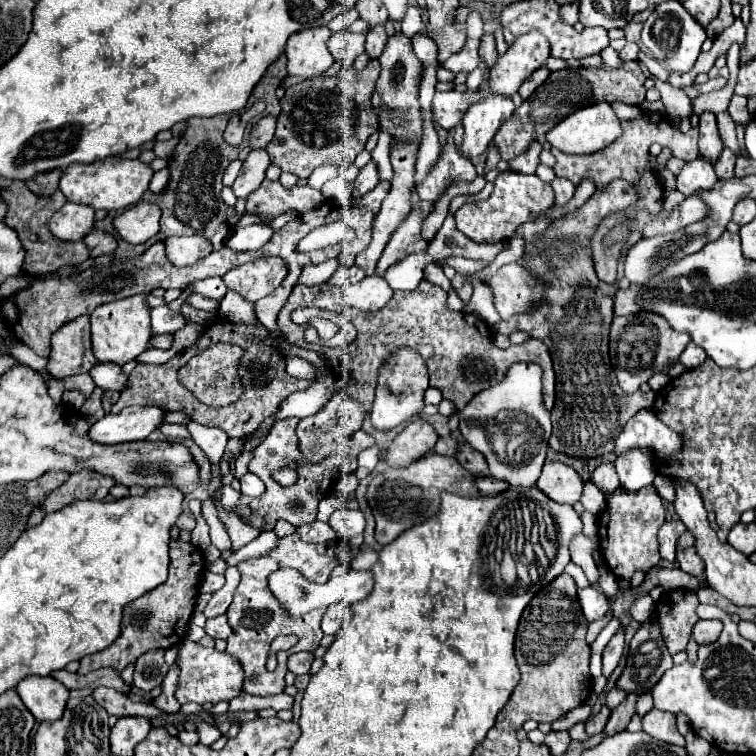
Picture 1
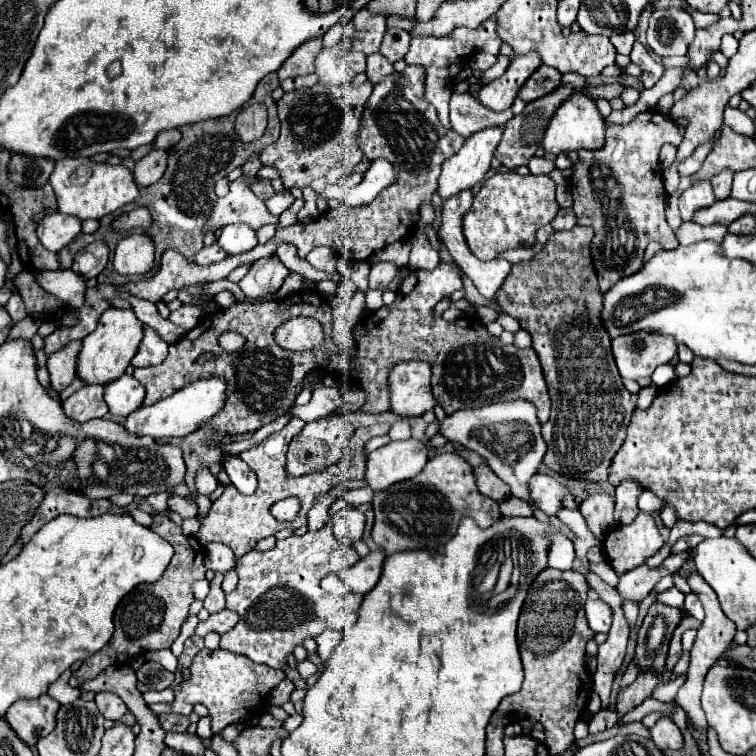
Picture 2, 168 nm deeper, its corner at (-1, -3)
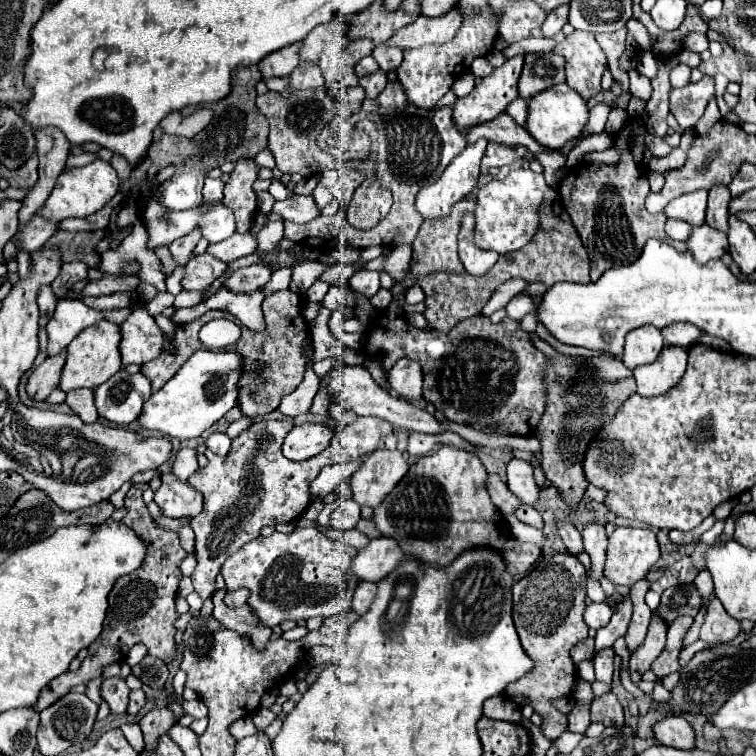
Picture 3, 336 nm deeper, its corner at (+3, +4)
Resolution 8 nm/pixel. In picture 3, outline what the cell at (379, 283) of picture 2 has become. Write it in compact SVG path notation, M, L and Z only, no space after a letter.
M357 271L351 279L349 285L353 289L359 289L363 295L367 295L369 299L379 291L379 273L377 271Z

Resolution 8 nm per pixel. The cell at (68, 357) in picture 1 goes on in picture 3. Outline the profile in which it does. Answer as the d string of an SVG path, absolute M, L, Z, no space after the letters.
M63 349L61 353L57 355L51 355L47 357L29 377L29 383L27 383L27 393L31 397L35 397L37 401L43 401L51 395L53 389L59 387L59 379L61 379L61 369L63 369L63 363L67 359L67 349Z

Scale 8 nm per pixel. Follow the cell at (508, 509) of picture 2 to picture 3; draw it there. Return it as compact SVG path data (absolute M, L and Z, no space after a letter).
M521 505L521 507L515 511L515 515L517 515L517 519L521 519L521 521L525 521L525 523L537 527L537 529L543 527L543 519L541 519L541 515L539 515L533 507L529 507L529 505Z

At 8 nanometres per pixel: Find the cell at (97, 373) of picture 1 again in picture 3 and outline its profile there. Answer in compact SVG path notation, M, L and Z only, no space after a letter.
M121 369L107 383L95 389L95 407L99 411L99 417L109 421L111 425L127 425L139 417L143 403L149 399L149 395L151 395L151 383L147 377L143 377L141 373L131 375L125 369Z

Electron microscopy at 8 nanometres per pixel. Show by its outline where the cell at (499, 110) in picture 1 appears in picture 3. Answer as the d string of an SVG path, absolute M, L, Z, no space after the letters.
M477 139L475 143L467 145L453 161L451 165L447 165L447 169L443 171L443 175L429 187L423 187L417 195L417 211L425 217L425 219L439 219L443 215L449 213L451 205L461 201L465 195L469 195L473 191L473 187L477 185L477 179L479 179L479 167L481 167L481 159L483 159L483 153L485 153L485 147L487 147L487 139Z

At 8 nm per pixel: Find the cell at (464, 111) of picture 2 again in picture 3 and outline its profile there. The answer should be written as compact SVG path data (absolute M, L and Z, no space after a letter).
M507 113L487 121L487 123L479 123L475 127L469 127L465 131L465 139L467 143L475 143L479 137L487 137L489 141L499 141L499 143L507 143L507 145L525 145L529 151L539 153L545 151L543 145L539 145L529 131L525 131L525 127L517 125L515 119Z

